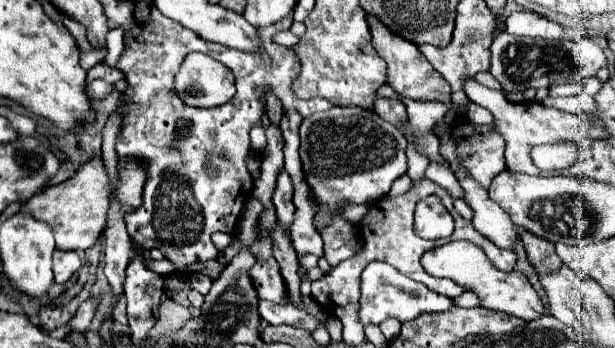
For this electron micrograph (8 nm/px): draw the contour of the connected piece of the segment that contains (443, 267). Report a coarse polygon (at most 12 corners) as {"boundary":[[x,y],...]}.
{"boundary":[[450,241],[424,253],[434,277],[450,277],[482,307],[524,321],[544,315],[522,273],[494,269],[482,249]]}

